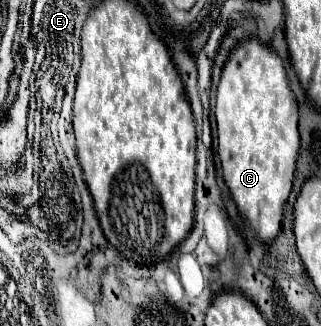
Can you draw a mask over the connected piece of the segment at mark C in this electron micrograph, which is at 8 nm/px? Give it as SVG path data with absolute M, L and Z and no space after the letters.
M243 39L229 55L227 63L223 65L221 81L217 85L217 105L215 105L215 119L217 119L217 135L219 135L219 159L223 169L223 179L239 207L239 211L247 217L251 229L269 243L281 229L283 205L293 187L293 173L295 173L295 157L299 151L299 105L291 91L285 63L277 55L277 51L255 39Z

